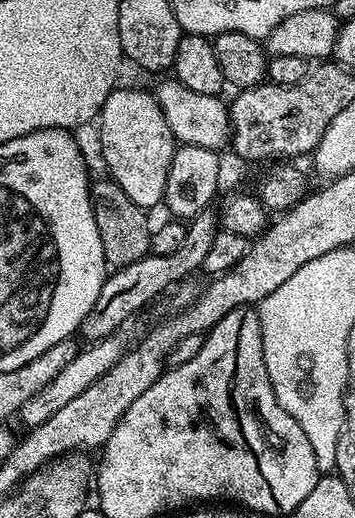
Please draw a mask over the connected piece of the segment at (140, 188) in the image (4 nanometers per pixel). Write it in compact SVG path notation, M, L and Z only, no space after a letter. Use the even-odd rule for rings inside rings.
M110 90L105 101L101 103L99 123L101 122L101 158L105 161L108 177L135 200L142 208L162 205L167 184L167 172L171 168L171 160L175 149L175 139L163 112L159 108L156 97L145 90Z

